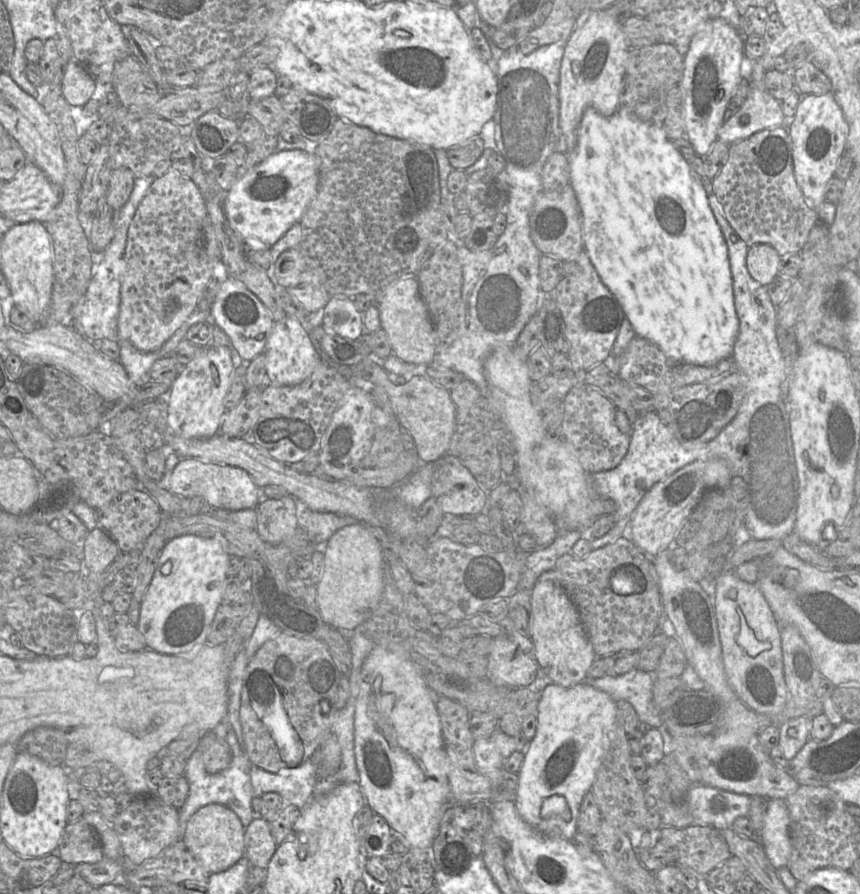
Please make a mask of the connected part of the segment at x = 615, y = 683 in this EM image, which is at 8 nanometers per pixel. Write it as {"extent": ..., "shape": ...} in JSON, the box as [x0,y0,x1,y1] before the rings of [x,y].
{"extent":[583,668,663,728],"shape":[[[634,668],[623,675],[604,675],[597,679],[585,679],[583,682],[608,694],[615,702],[629,702],[639,720],[651,728],[663,727],[661,712],[653,701],[654,674]]]}

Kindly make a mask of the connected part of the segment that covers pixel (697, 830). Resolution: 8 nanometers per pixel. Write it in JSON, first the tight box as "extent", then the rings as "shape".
{"extent":[660,825,732,878],"shape":[[[691,825],[686,828],[662,826],[660,839],[675,845],[682,871],[692,871],[703,878],[732,855],[720,831],[710,826]]]}

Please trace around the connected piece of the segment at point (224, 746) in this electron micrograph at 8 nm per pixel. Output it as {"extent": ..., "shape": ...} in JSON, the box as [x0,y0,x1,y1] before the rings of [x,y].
{"extent":[197,732,232,774],"shape":[[[213,732],[200,739],[197,749],[202,753],[204,767],[209,774],[227,769],[232,761],[232,752],[225,739],[217,738]]]}

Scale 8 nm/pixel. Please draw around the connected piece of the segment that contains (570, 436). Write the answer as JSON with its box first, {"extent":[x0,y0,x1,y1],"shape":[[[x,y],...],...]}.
{"extent":[562,384,630,474],"shape":[[[588,384],[573,387],[564,398],[562,437],[565,436],[572,444],[581,466],[588,474],[615,468],[629,449],[630,435],[618,428],[616,410],[608,398]]]}

